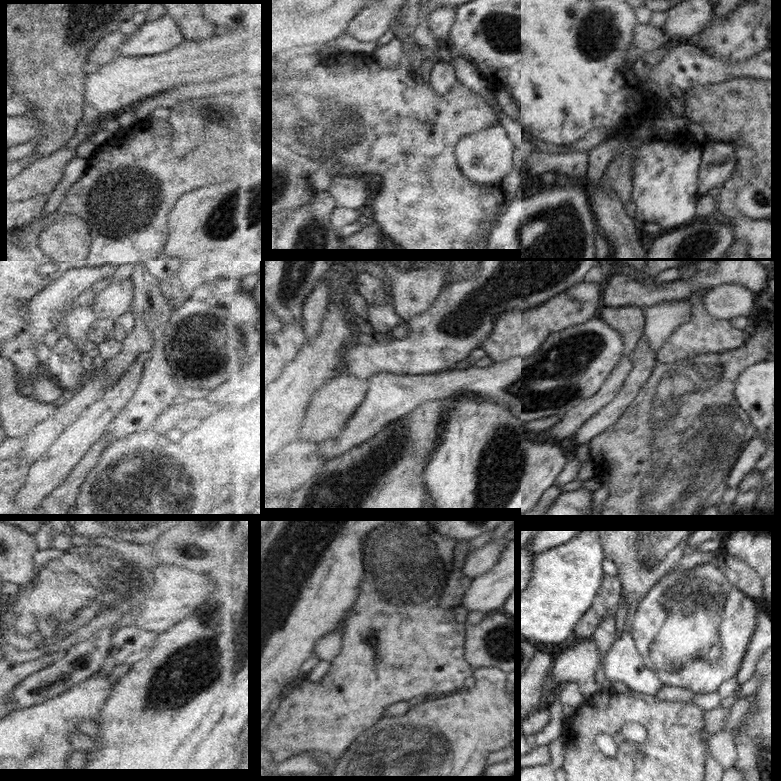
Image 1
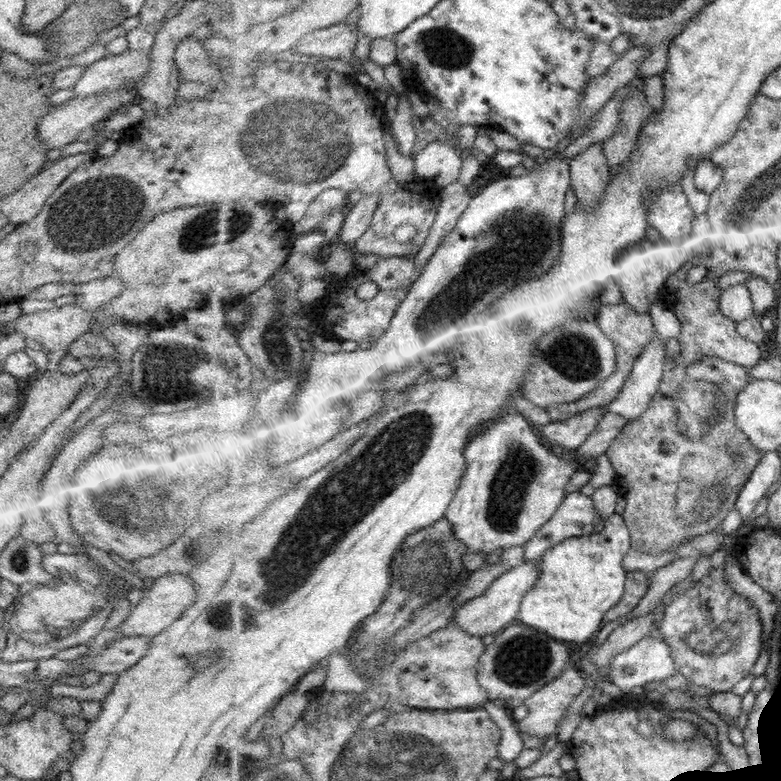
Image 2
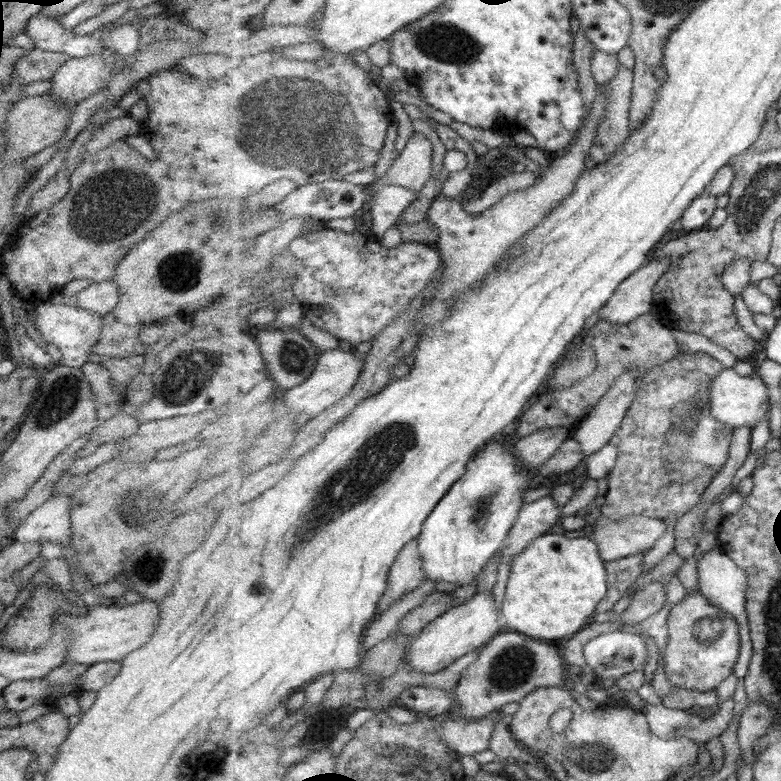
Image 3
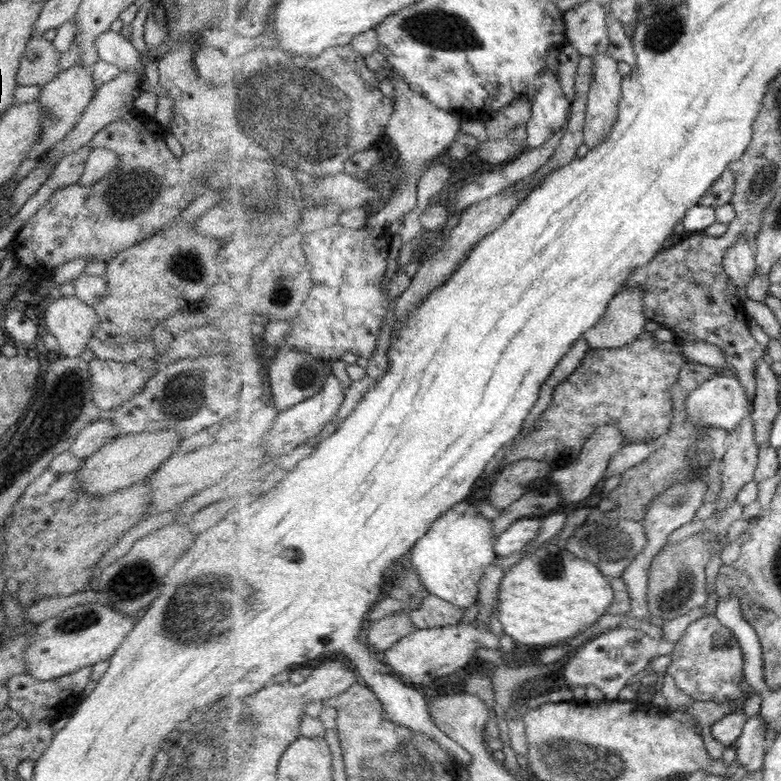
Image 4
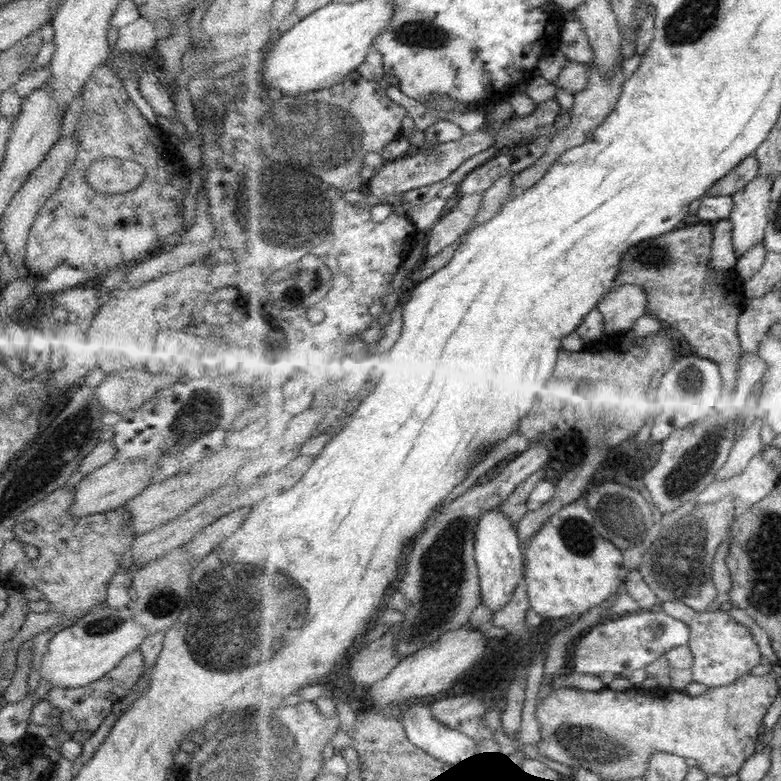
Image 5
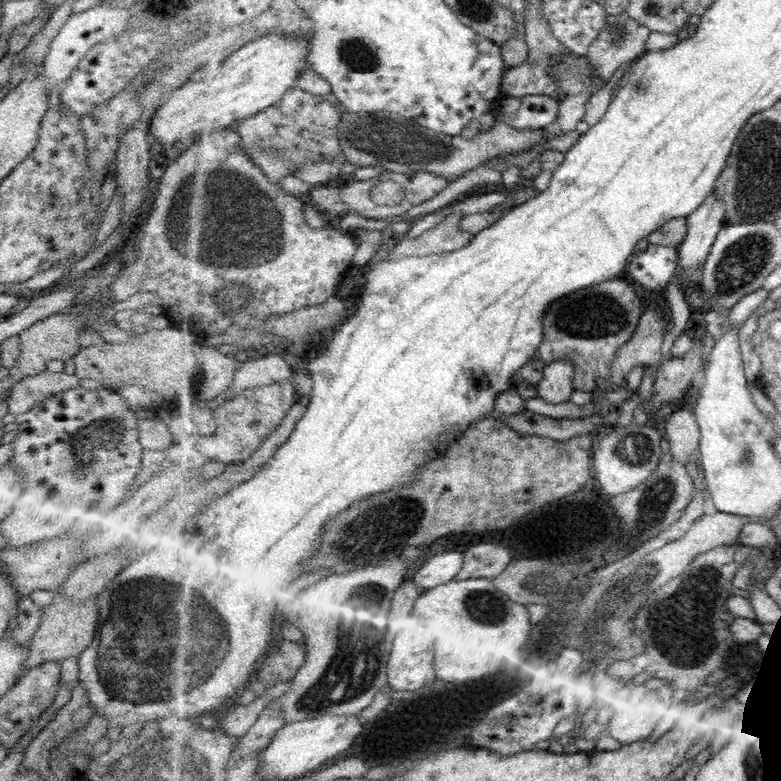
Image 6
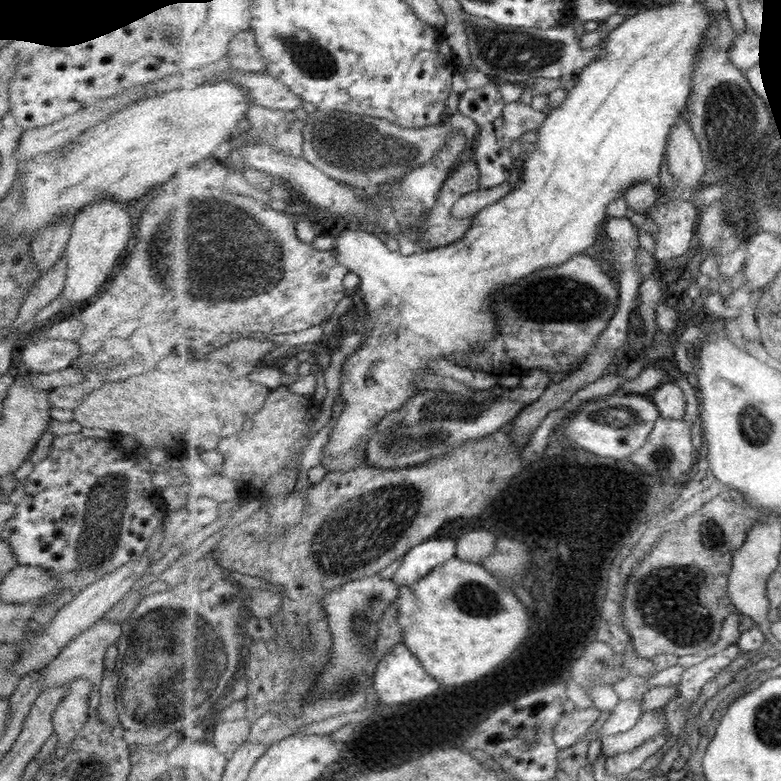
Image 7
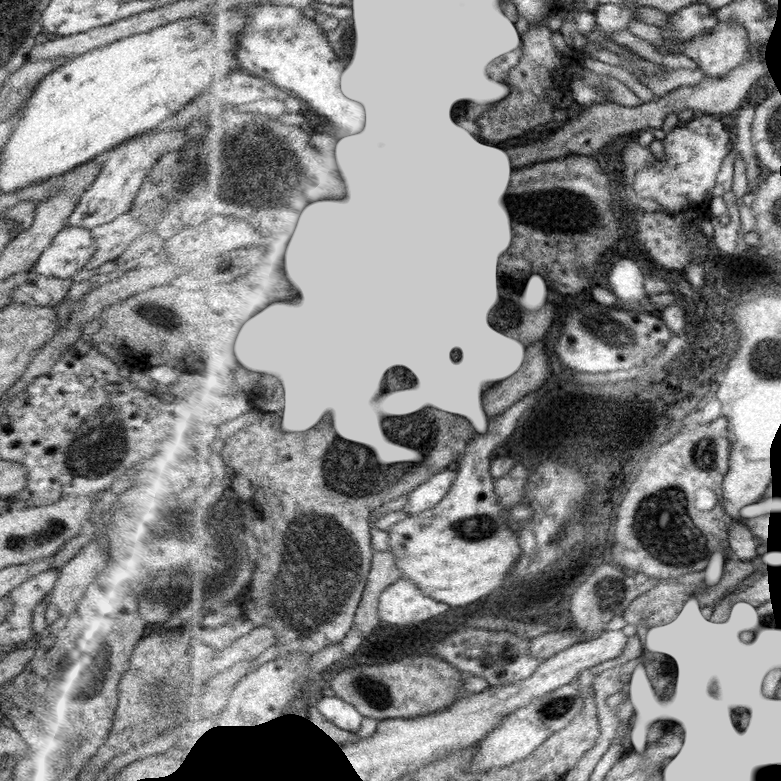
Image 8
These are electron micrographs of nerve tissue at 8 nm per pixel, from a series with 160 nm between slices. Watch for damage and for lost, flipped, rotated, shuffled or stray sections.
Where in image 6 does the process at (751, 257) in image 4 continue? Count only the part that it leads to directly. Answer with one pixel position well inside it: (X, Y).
(705, 225)

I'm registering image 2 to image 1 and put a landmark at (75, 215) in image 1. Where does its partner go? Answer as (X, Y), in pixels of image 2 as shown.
(37, 226)

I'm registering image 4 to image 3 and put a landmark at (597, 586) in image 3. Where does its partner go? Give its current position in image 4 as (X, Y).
(607, 599)

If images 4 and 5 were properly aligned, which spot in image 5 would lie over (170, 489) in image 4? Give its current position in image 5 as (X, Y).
(199, 489)

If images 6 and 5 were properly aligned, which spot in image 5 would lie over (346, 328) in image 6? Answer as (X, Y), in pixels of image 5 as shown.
(409, 290)

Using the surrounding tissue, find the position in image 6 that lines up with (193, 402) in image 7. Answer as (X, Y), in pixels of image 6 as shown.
(188, 371)

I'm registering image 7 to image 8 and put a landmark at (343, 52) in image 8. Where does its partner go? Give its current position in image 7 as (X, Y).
(311, 142)

